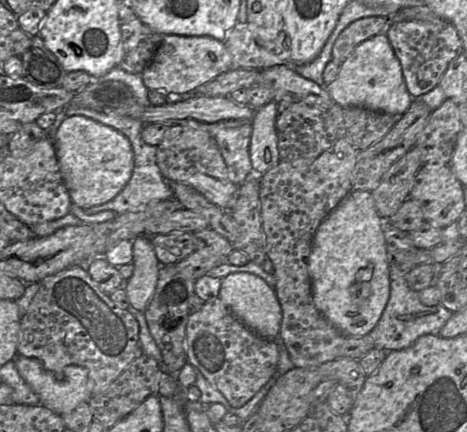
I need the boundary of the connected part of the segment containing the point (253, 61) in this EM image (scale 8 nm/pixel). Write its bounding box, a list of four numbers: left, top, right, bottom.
[224,21,284,70]

